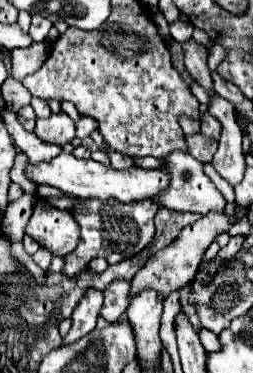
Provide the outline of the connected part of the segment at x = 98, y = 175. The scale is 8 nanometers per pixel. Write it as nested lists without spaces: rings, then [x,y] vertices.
[[[61,152],[57,154],[53,160],[49,162],[39,162],[39,164],[31,164],[27,162],[25,168],[27,178],[31,178],[37,186],[47,184],[53,188],[59,188],[65,194],[73,194],[77,198],[99,198],[99,200],[107,200],[107,198],[117,198],[117,200],[125,200],[125,202],[133,202],[133,200],[147,200],[151,196],[155,196],[157,192],[161,192],[161,188],[165,184],[169,184],[165,172],[161,170],[143,170],[137,166],[131,166],[129,170],[113,170],[113,168],[105,168],[103,164],[95,162],[95,160],[79,160],[73,154]]]

